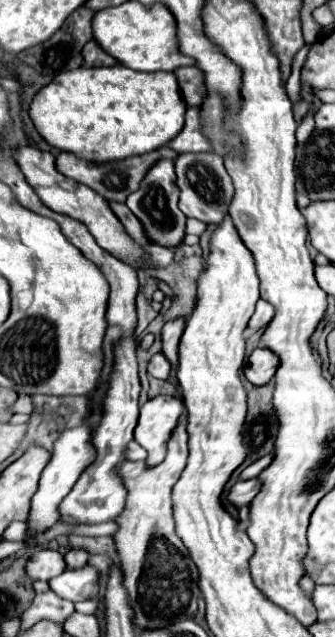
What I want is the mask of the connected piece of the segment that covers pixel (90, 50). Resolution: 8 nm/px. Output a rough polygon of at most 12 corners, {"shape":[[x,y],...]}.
{"shape":[[93,39],[83,47],[85,67],[109,67],[117,61]]}

